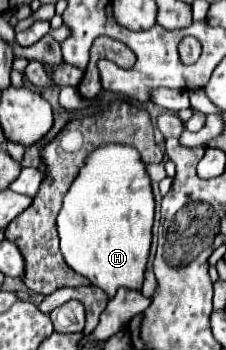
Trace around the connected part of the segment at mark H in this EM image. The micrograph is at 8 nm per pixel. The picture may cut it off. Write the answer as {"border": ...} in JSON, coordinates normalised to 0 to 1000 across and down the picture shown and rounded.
{"border":[[[442,417],[283,560],[257,611],[265,714],[292,754],[504,851],[522,823],[628,829],[664,731],[681,566],[637,463],[584,417]]]}

